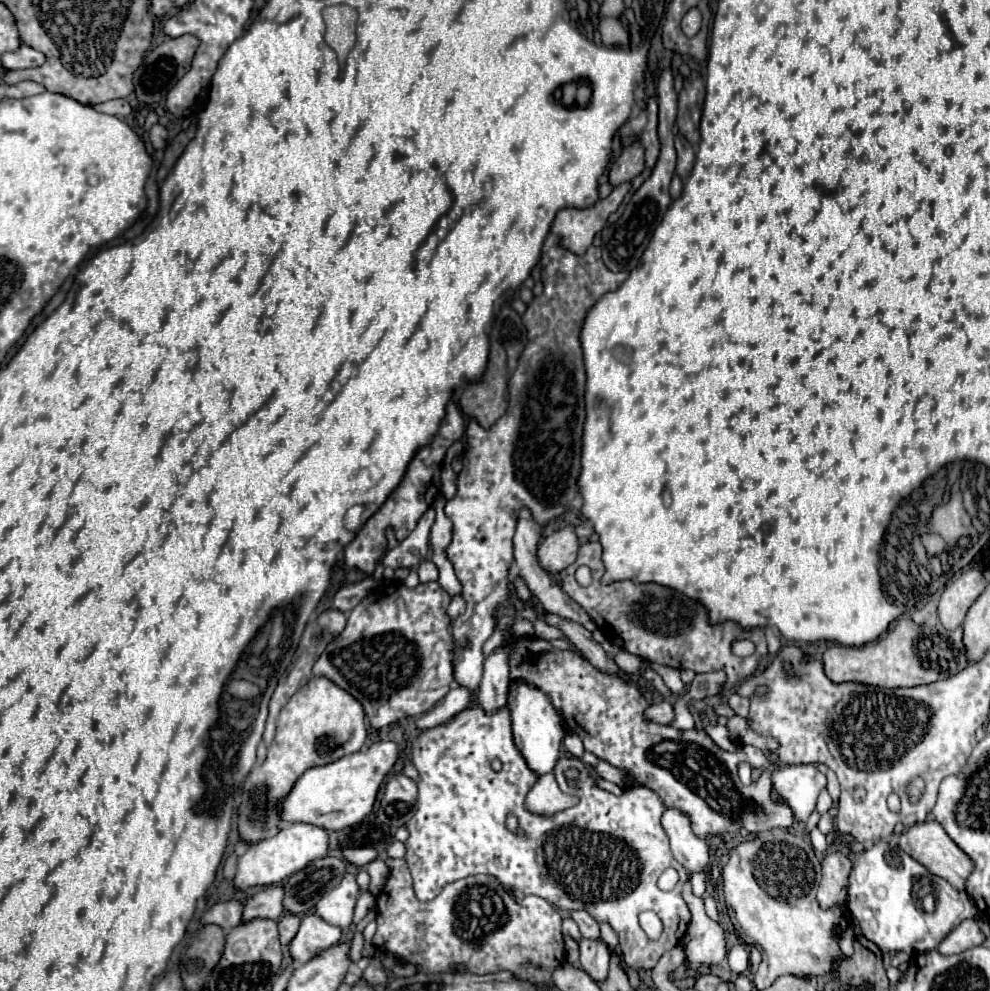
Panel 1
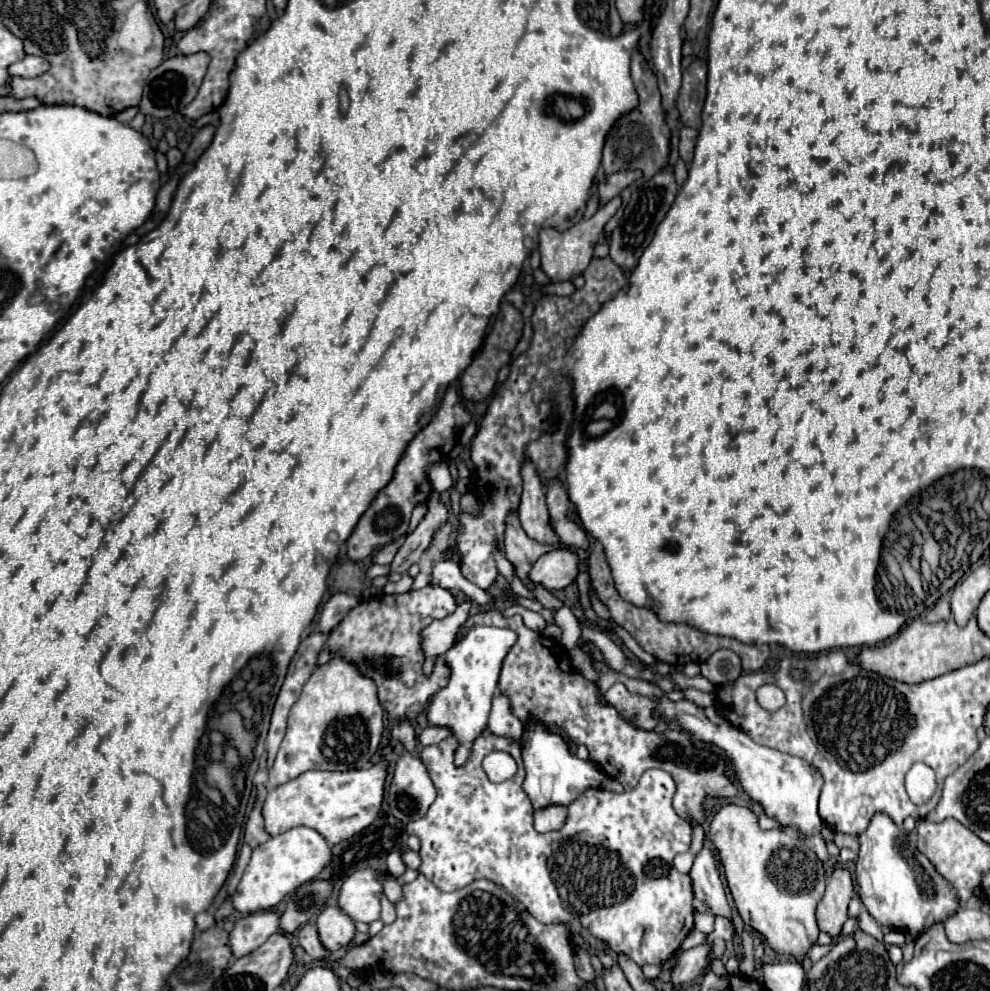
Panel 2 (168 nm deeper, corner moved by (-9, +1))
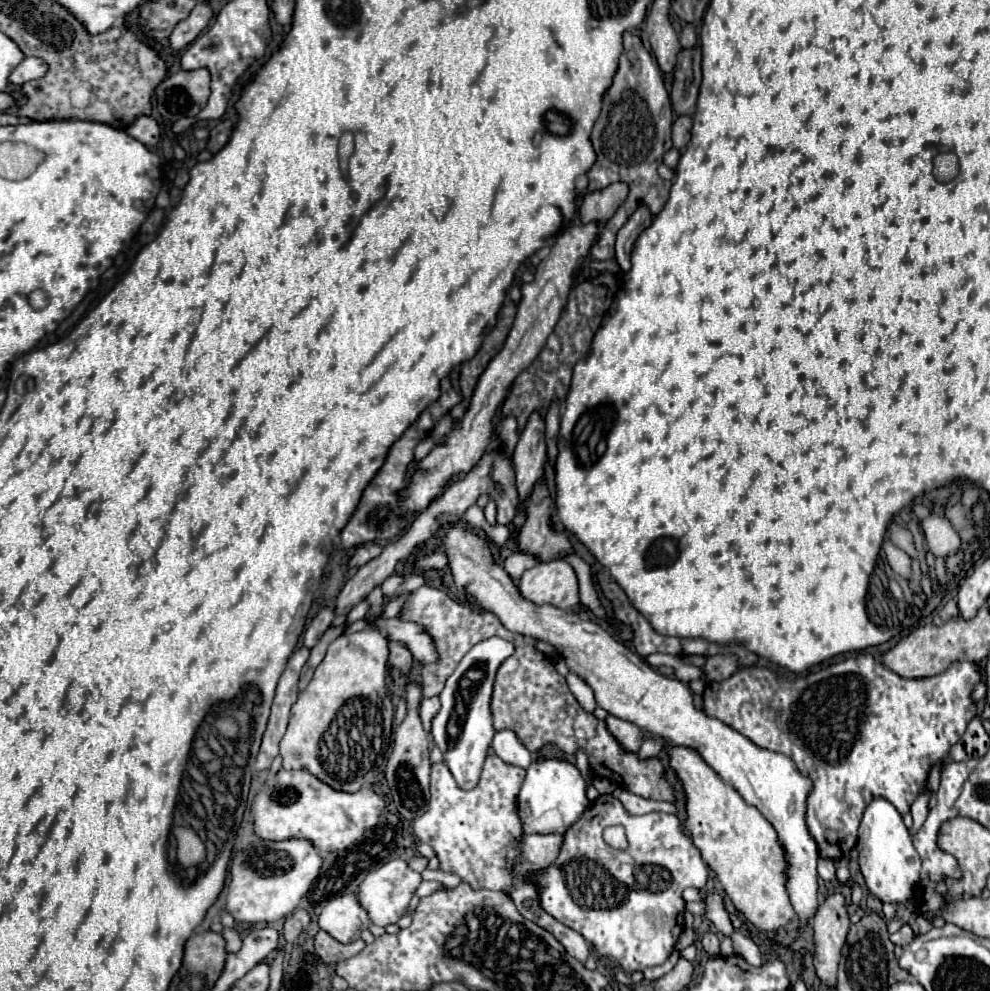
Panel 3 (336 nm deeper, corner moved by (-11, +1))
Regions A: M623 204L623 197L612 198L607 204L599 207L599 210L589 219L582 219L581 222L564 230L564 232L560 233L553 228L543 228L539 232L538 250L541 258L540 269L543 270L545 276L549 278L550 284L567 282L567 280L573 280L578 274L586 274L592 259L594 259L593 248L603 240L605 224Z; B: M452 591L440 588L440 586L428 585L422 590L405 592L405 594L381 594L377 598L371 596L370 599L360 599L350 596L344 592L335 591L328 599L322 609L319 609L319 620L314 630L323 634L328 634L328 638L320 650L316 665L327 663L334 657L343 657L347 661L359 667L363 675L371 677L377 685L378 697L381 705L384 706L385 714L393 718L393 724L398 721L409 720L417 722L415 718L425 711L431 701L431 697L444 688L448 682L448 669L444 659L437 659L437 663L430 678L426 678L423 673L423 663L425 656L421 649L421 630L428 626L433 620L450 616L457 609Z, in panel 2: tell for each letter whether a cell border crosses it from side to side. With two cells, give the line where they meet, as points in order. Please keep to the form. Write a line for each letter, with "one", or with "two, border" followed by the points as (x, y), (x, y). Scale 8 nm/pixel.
A: one
B: two, border (361, 600), (344, 616), (329, 633)

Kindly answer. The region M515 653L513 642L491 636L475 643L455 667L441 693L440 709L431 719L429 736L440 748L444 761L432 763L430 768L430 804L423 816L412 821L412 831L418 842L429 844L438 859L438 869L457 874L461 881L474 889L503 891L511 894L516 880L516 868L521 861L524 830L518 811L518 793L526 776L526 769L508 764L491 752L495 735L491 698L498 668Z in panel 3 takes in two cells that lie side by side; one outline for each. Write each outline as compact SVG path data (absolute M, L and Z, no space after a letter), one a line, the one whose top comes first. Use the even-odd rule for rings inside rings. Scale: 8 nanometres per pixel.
M500 636L480 640L480 643L475 643L475 646L459 661L438 695L440 709L431 719L429 736L432 744L440 748L444 762L455 781L465 790L476 788L483 763L491 752L491 743L496 731L491 712L496 674L501 663L508 660L513 653L515 653L513 642Z
M489 752L476 788L465 790L459 787L444 761L432 763L429 809L411 823L417 841L433 849L439 870L457 874L474 889L511 894L522 856L524 830L518 811L518 793L525 776L526 769L508 764Z

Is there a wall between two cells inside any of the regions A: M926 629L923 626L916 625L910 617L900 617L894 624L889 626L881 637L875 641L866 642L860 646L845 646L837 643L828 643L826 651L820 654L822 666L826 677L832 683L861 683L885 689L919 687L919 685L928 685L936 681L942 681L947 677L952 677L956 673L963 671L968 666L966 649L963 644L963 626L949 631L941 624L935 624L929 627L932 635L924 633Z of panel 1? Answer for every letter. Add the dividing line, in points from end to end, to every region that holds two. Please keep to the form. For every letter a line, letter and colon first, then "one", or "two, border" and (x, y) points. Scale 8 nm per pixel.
A: one

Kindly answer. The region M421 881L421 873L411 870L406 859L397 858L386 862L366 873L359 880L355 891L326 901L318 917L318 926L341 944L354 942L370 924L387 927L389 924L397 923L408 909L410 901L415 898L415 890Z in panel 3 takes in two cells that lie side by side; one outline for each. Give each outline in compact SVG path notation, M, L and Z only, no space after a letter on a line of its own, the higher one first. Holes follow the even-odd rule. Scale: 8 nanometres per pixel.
M397 858L366 873L358 882L358 887L355 890L356 898L359 905L367 912L370 924L387 927L389 924L397 923L408 909L421 881L421 873L411 870L406 859Z
M350 891L344 895L334 897L326 901L325 907L320 911L318 917L318 926L320 930L324 930L331 937L335 938L341 944L349 944L360 938L360 934L364 929L368 929L370 925L369 916L365 909L359 905L355 891Z

